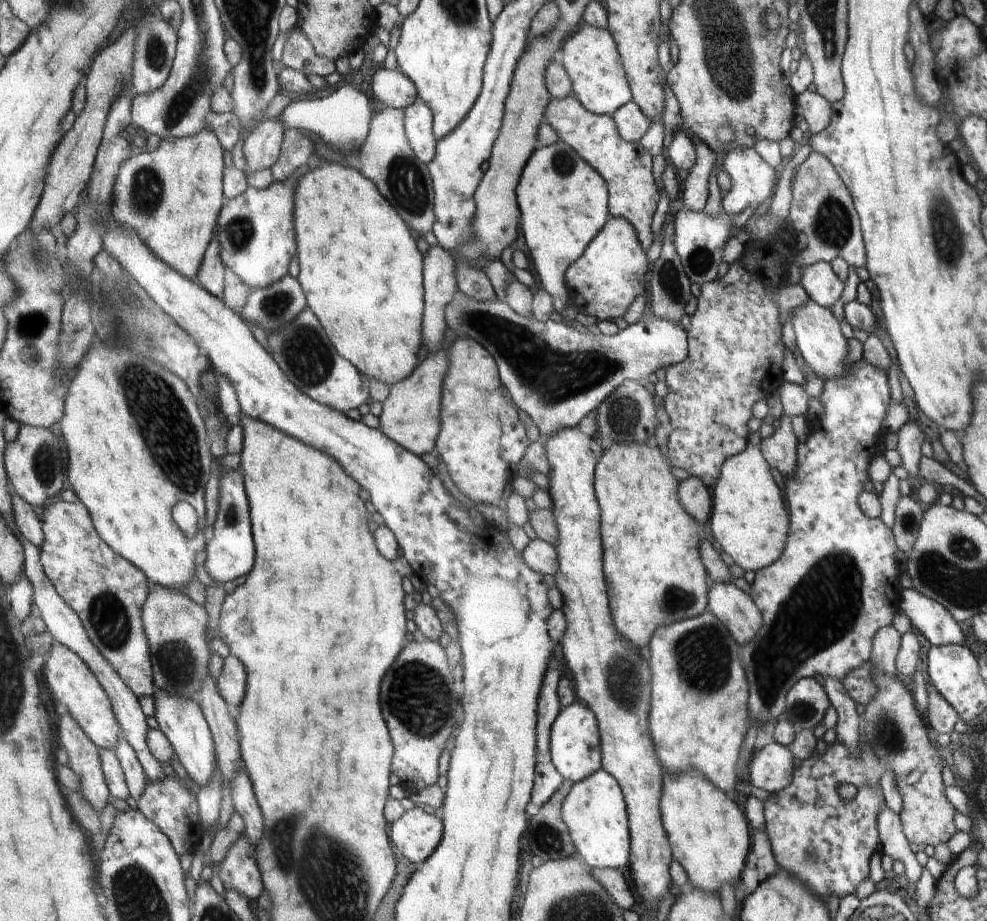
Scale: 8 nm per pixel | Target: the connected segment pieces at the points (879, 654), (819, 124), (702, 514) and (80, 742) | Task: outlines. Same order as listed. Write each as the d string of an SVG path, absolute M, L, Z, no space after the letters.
M894 625L881 629L873 638L873 652L870 664L886 676L897 676L896 654L900 650L901 634Z
M806 89L798 95L799 105L803 110L803 118L808 122L811 134L820 134L824 128L828 128L833 115L831 102L828 102L818 92L810 92Z
M690 476L679 484L682 507L698 522L704 524L712 514L712 494L700 478Z
M62 710L59 736L65 750L70 754L70 766L82 780L82 792L101 811L111 802L113 791L110 788L101 747L86 734L82 724L69 711Z

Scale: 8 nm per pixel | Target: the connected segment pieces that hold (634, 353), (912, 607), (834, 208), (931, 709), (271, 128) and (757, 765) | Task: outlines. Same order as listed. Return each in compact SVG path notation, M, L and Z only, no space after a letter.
M458 294L445 308L445 322L448 331L455 337L470 337L483 347L497 361L501 381L505 383L508 394L530 418L536 422L540 434L546 438L562 428L574 428L580 420L592 410L600 408L606 400L624 382L624 380L646 382L647 377L660 368L677 365L688 356L688 334L680 323L670 322L667 318L658 318L647 310L643 318L635 324L619 329L618 334L586 334L566 326L561 320L552 318L541 323L535 319L522 318L509 303L496 298L493 301L480 302Z
M902 589L899 612L904 612L910 624L917 628L931 646L964 644L964 634L948 610L917 590Z
M812 151L797 168L791 182L792 204L788 224L794 231L806 234L806 248L798 252L796 262L786 268L789 282L800 286L802 270L817 262L832 262L834 258L843 258L850 266L860 268L866 264L865 244L861 224L848 187L826 155Z
M929 683L926 690L928 694L927 722L930 722L930 726L936 732L951 735L958 722L957 710L954 710L954 707L950 706L950 703L946 702L941 694L938 694L934 684Z
M280 117L268 118L246 138L244 156L246 156L246 180L260 170L274 166L281 156L282 141L285 138L285 126Z
M773 740L752 758L751 784L775 794L792 782L794 769L794 756L790 749Z

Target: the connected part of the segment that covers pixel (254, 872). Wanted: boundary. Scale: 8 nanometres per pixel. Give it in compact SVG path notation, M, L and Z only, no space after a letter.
M246 833L234 844L234 848L221 864L220 876L226 890L236 890L249 901L262 896L264 888L260 882L258 866L254 862L254 846L246 838Z

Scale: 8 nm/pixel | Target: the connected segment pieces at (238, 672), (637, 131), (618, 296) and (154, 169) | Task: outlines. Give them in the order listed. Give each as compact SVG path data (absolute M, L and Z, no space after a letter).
M230 654L226 659L225 673L220 678L220 689L234 712L239 711L246 702L248 692L246 682L248 682L246 664L238 656Z
M633 100L622 105L612 117L616 120L620 135L626 142L639 143L650 128L649 115Z
M611 217L610 222L594 236L584 254L570 264L565 273L565 285L577 312L594 316L598 321L622 318L630 304L644 294L648 276L648 258L642 252L640 238L632 223L624 218Z
M211 129L200 134L175 133L149 153L132 157L118 176L117 193L113 200L113 222L122 228L136 230L158 258L188 278L198 278L202 265L216 236L219 218L227 198L225 193L226 149Z

